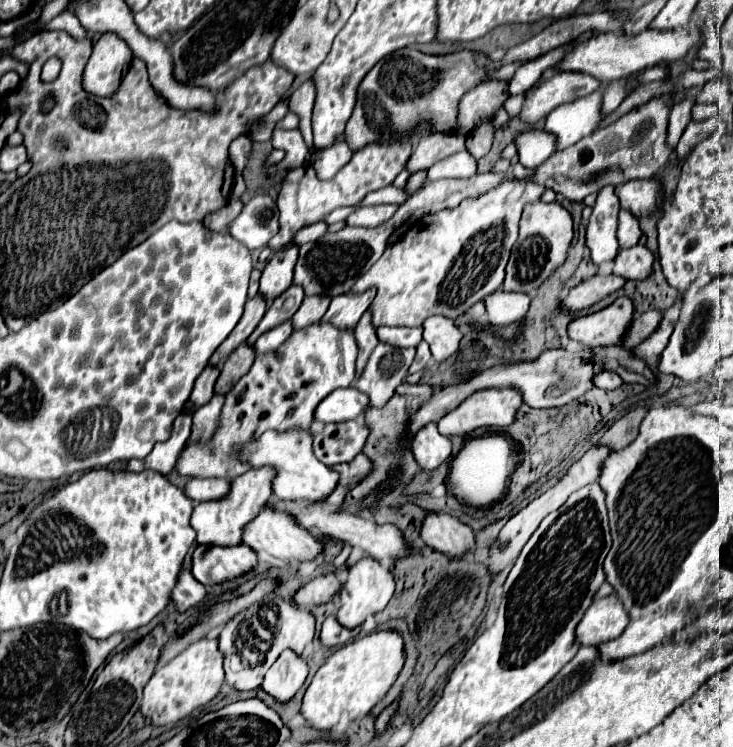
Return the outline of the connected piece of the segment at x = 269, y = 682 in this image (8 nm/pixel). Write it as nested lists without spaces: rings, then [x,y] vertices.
[[[285,650],[275,664],[267,670],[261,688],[271,694],[279,702],[287,702],[295,696],[295,692],[303,686],[307,678],[309,666],[303,656],[297,656],[289,650]]]

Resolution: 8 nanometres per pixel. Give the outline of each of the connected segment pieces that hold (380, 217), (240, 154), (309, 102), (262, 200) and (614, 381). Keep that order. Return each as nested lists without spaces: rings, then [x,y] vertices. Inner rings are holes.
[[[377,204],[377,206],[361,206],[349,218],[347,224],[351,226],[377,226],[383,224],[397,212],[397,204]]]
[[[239,136],[237,140],[231,142],[229,154],[231,154],[231,160],[233,160],[235,171],[238,174],[242,174],[247,165],[247,154],[249,154],[249,148],[251,148],[251,140],[249,140],[247,136]]]
[[[303,82],[293,94],[289,102],[289,110],[299,116],[299,132],[303,134],[303,140],[309,148],[313,148],[313,130],[311,130],[311,110],[315,100],[315,88],[313,82]]]
[[[255,196],[243,206],[243,212],[233,220],[229,234],[241,240],[249,250],[265,248],[279,232],[277,204],[271,196]]]
[[[601,370],[601,372],[597,374],[597,384],[595,384],[595,386],[597,386],[597,388],[613,390],[613,388],[621,386],[621,378],[619,378],[615,372],[611,372],[611,370]]]

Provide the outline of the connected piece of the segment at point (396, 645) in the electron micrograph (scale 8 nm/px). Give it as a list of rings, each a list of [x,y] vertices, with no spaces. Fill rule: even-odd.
[[[377,630],[337,648],[313,676],[301,712],[319,730],[333,728],[343,716],[357,720],[367,716],[373,706],[389,692],[405,664],[405,642],[397,630]]]

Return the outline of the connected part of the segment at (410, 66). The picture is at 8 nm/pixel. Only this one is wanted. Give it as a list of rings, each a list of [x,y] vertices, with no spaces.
[[[401,48],[379,60],[361,82],[353,116],[347,122],[347,144],[351,152],[357,152],[357,148],[365,148],[365,144],[371,142],[391,144],[395,136],[397,142],[401,142],[421,124],[427,124],[433,134],[463,134],[457,120],[461,98],[485,80],[509,82],[519,66],[523,66],[523,62],[487,70],[477,66],[475,52],[469,50],[431,56],[415,48]]]

